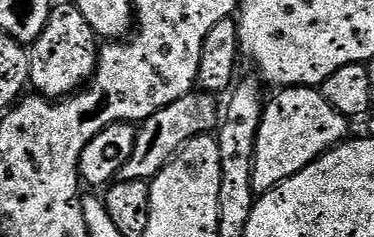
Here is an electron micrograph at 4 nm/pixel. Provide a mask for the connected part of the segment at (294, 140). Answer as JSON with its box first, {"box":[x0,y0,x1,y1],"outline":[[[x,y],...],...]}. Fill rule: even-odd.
{"box":[253,87,351,193],"outline":[[[286,87],[278,99],[270,98],[261,118],[255,157],[253,158],[253,190],[264,193],[283,181],[295,177],[307,165],[326,155],[331,148],[350,138],[351,120],[323,98],[315,87]]]}

